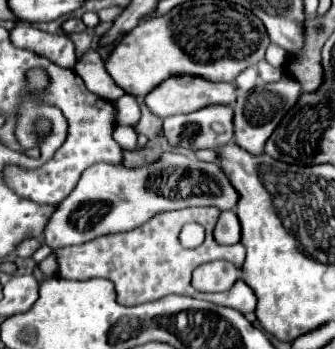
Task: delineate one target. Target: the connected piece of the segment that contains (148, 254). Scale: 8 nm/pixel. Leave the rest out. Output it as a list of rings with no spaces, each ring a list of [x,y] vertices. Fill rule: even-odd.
[[[189,207],[179,211],[167,211],[167,213],[155,215],[153,219],[149,219],[147,223],[131,231],[99,237],[83,245],[57,249],[59,275],[63,279],[93,279],[93,277],[109,279],[115,283],[117,301],[123,305],[139,305],[139,303],[157,301],[165,295],[177,293],[177,295],[189,295],[189,297],[205,299],[225,307],[233,307],[241,313],[251,313],[257,307],[257,297],[253,289],[243,281],[237,281],[225,293],[199,293],[191,287],[191,273],[197,265],[203,265],[215,259],[225,259],[225,261],[233,261],[235,267],[241,267],[245,261],[245,247],[241,243],[219,245],[213,239],[213,227],[219,215],[221,211],[215,207]],[[193,221],[205,227],[205,241],[195,249],[185,249],[179,241],[179,231],[185,223],[193,223]]]

